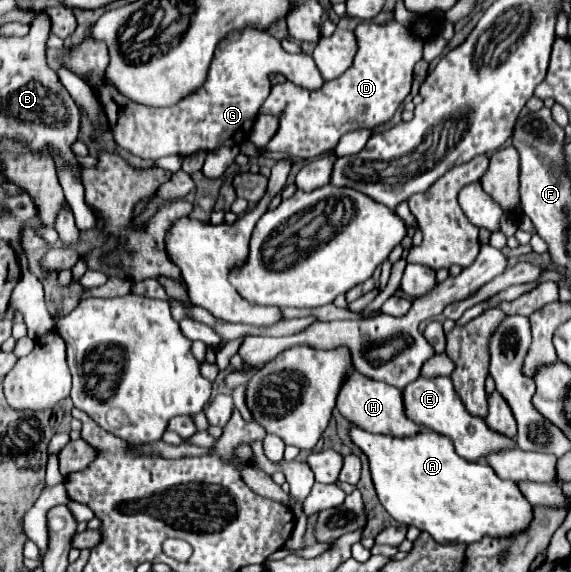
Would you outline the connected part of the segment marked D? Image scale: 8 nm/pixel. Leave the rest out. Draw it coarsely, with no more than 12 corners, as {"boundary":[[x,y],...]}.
{"boundary":[[362,22],[358,54],[320,90],[272,86],[280,116],[264,149],[310,160],[356,128],[392,120],[422,42],[398,22]]}

